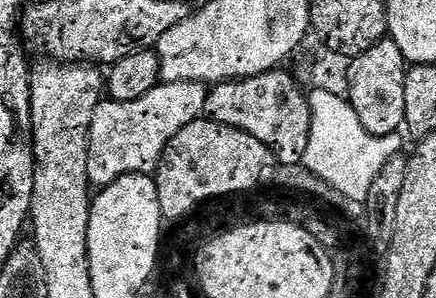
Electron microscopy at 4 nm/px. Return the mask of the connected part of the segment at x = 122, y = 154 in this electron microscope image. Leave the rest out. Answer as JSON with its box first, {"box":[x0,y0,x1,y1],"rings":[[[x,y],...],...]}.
{"box":[88,81,209,188],"rings":[[[178,81],[177,83],[161,82],[154,89],[150,89],[138,101],[114,103],[102,101],[94,113],[92,127],[88,130],[88,181],[93,188],[109,187],[118,177],[123,175],[143,175],[151,172],[163,157],[170,141],[186,125],[204,115],[204,106],[209,88],[203,83],[194,81]]]}

